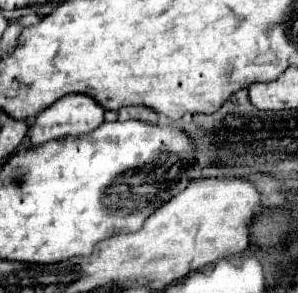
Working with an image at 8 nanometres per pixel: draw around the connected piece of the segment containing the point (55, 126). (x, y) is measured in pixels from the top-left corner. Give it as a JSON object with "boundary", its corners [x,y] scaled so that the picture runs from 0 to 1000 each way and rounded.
{"boundary":[[[225,321],[124,389],[97,437],[104,491],[131,498],[211,464],[299,457],[346,416],[352,375],[299,321]]]}

